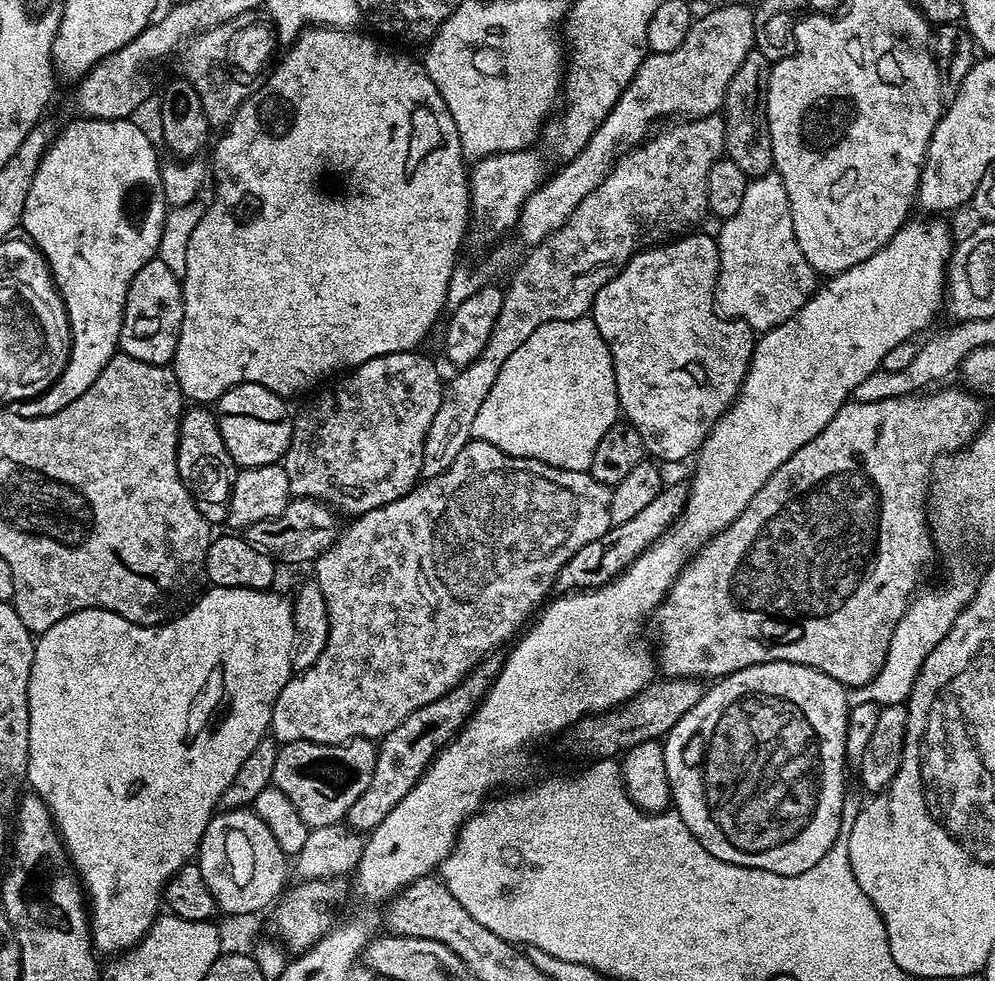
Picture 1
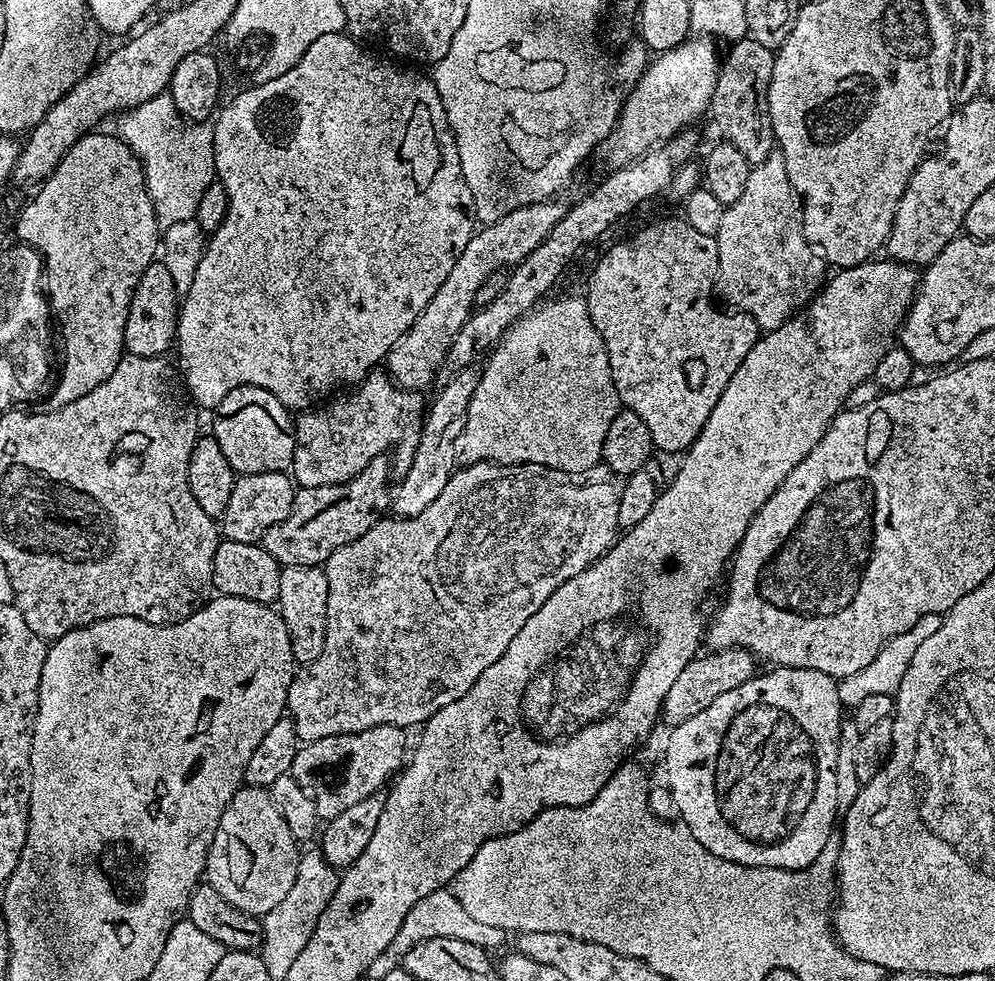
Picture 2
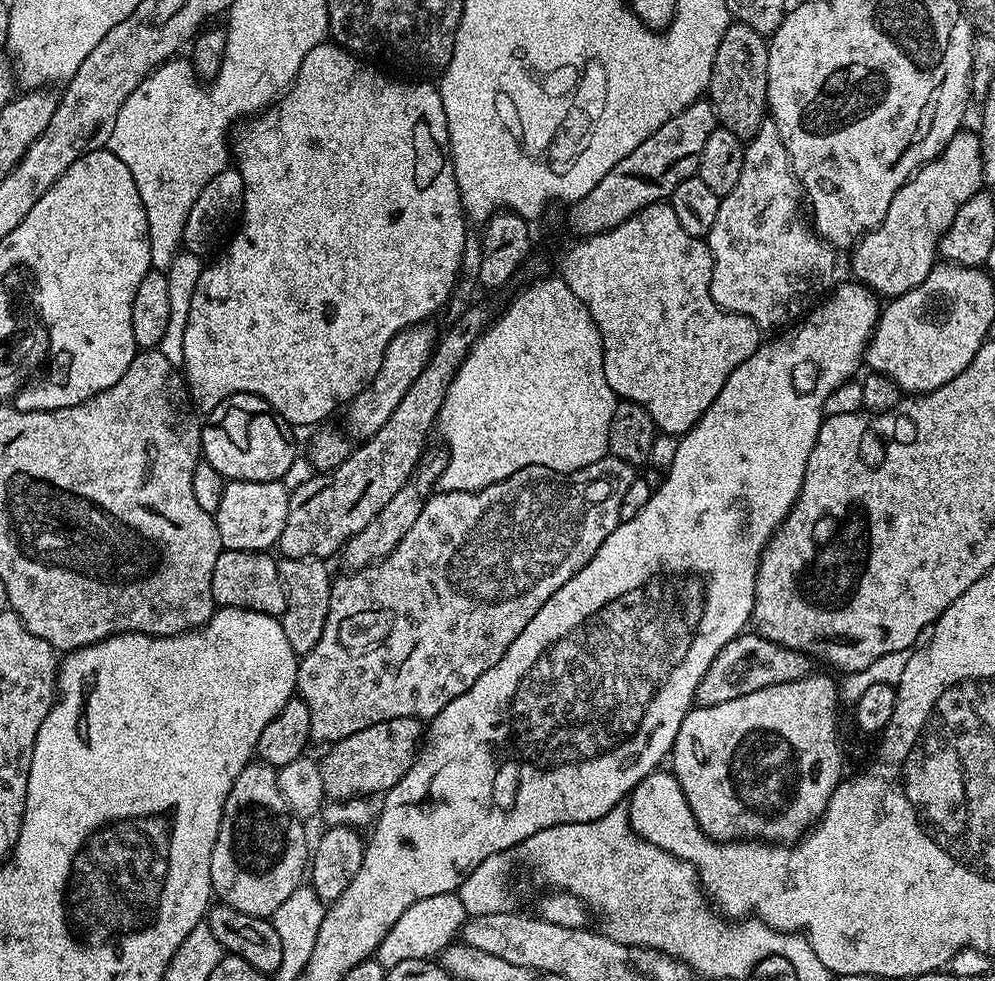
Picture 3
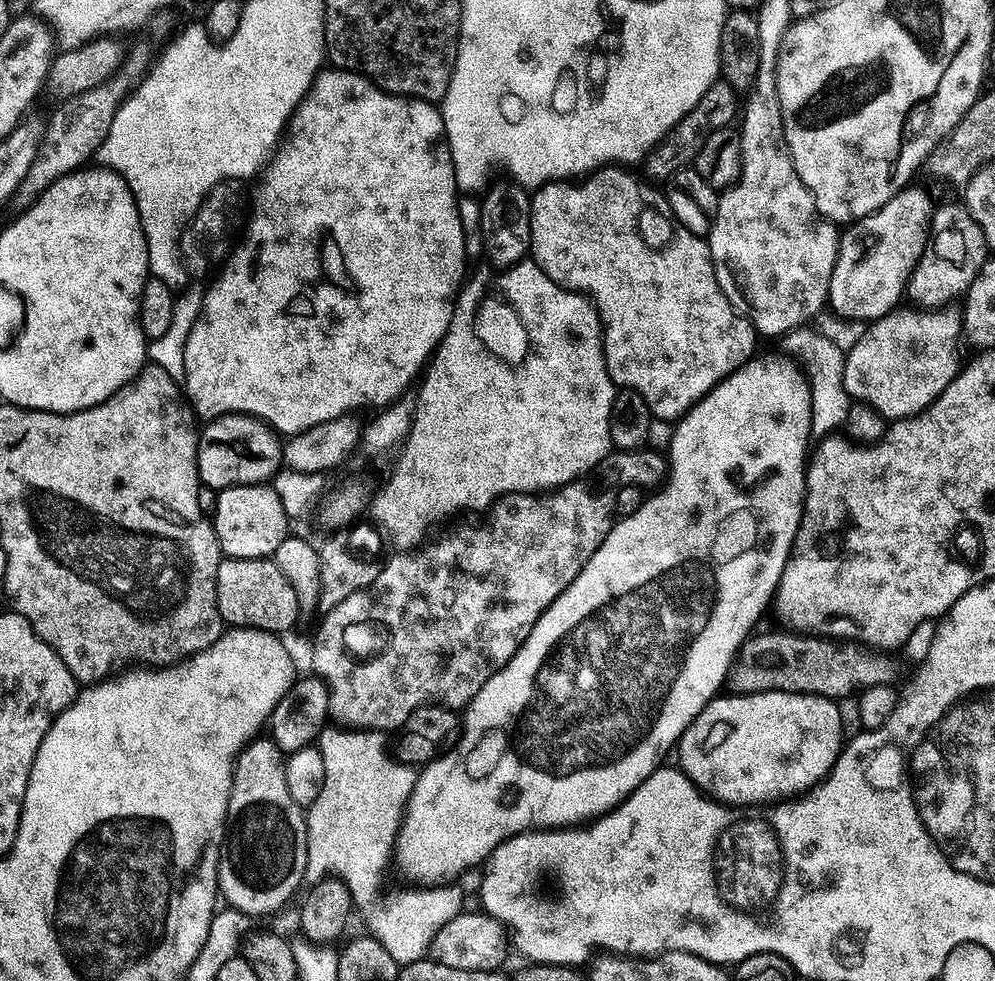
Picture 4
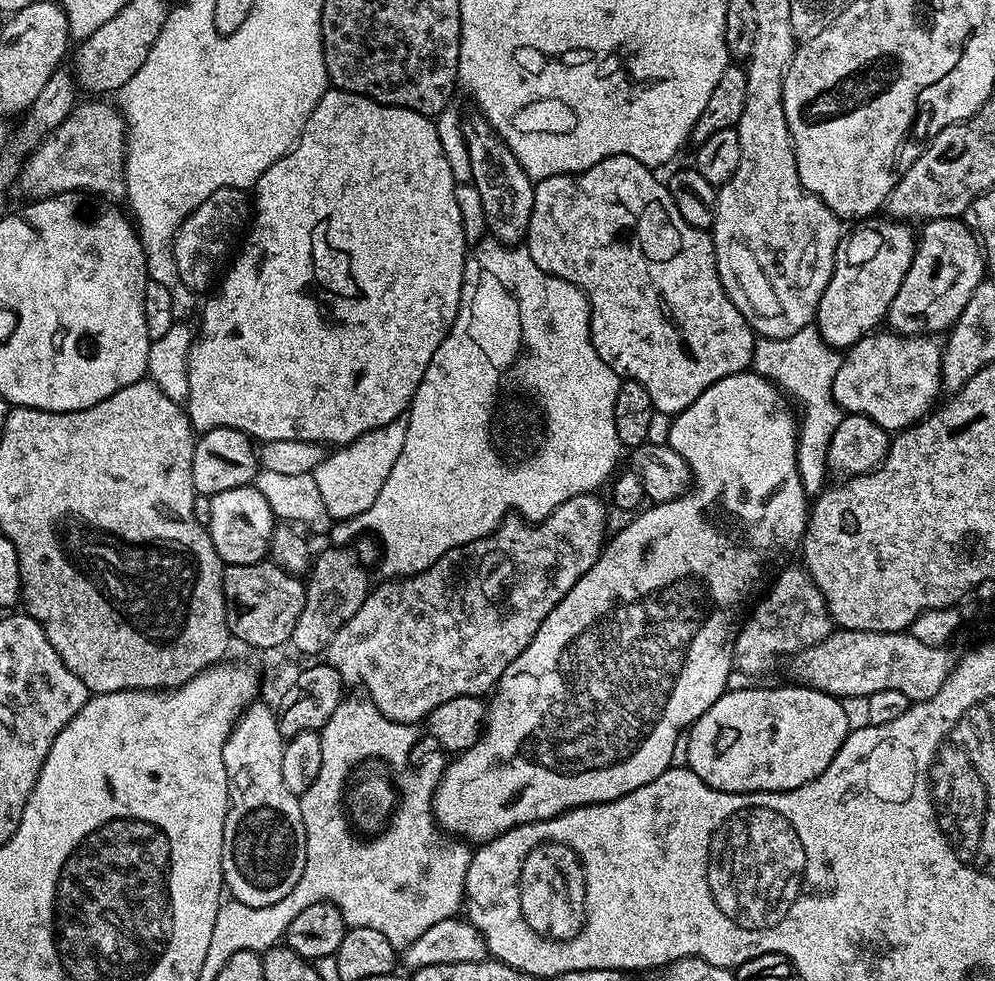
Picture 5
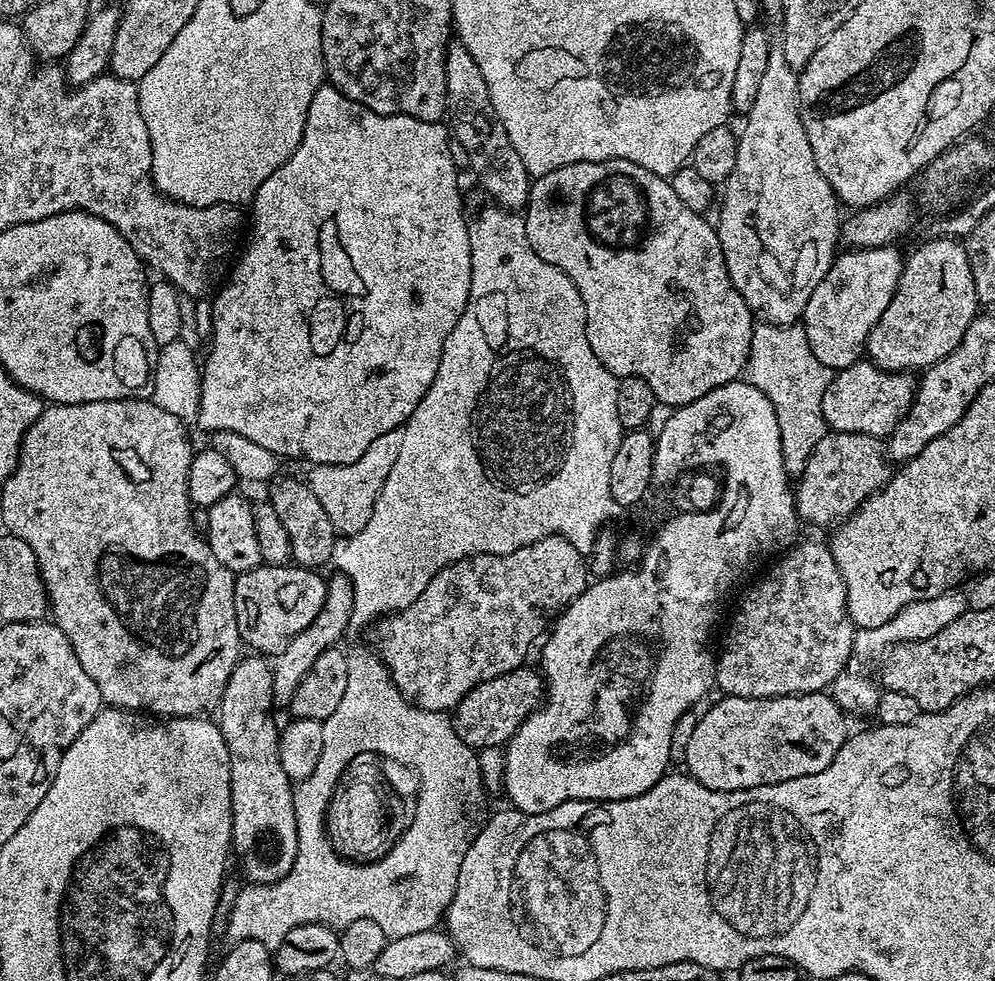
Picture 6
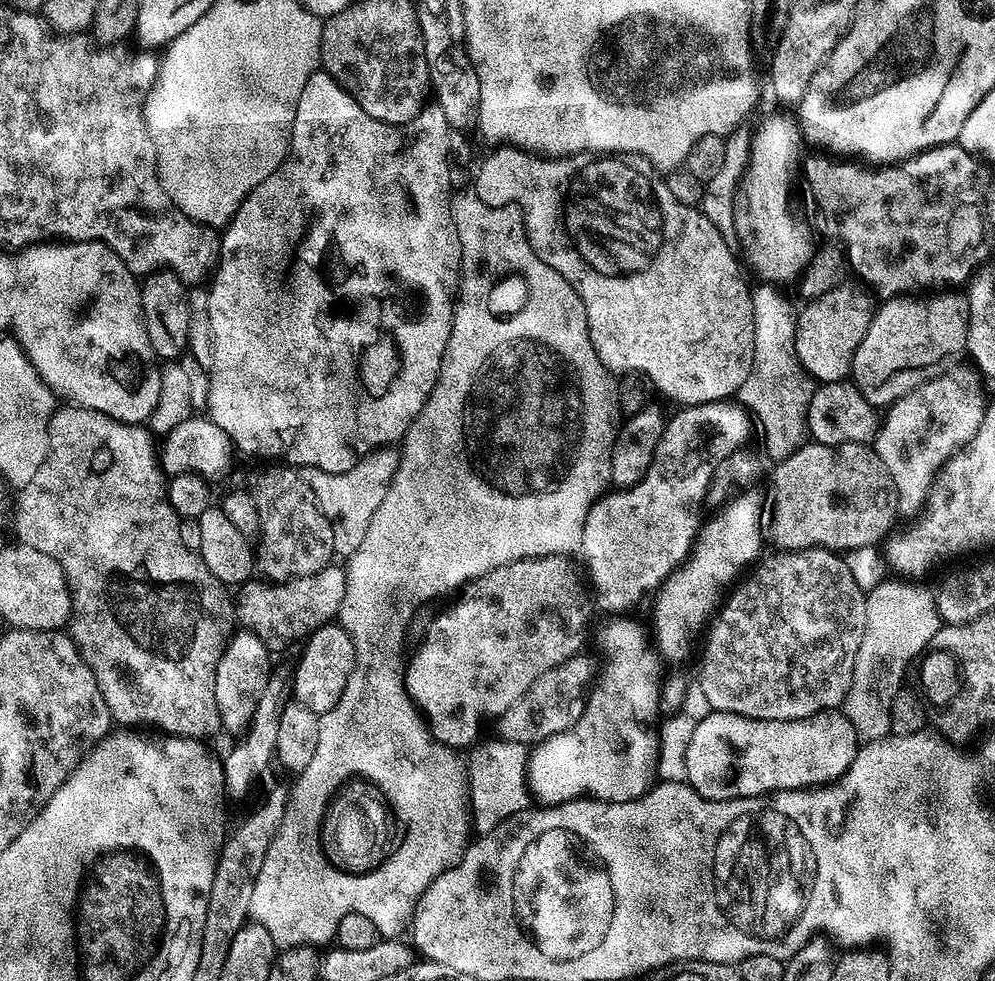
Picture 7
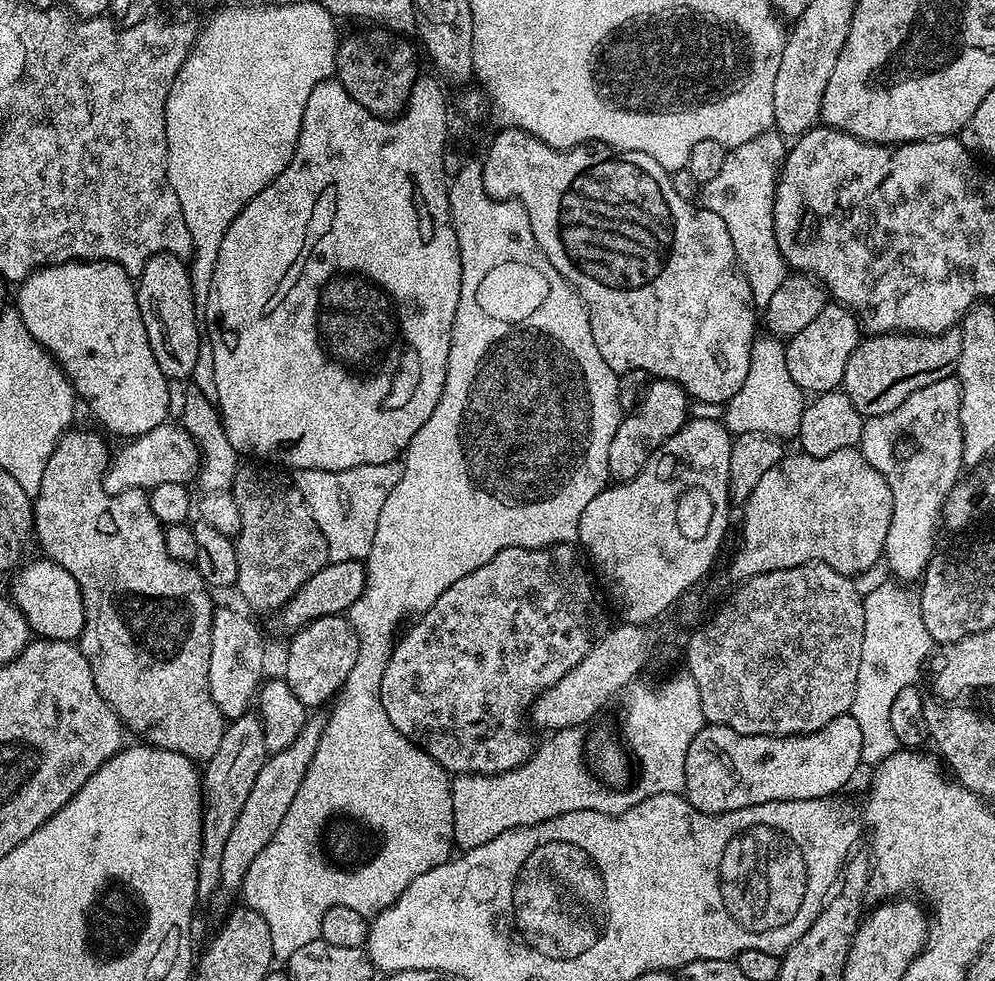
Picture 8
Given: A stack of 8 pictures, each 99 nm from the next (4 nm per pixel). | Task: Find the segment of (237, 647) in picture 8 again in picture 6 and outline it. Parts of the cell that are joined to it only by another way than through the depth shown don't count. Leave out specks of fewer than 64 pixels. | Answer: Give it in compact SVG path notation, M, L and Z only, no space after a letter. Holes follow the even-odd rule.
M260 654L245 655L234 666L218 705L218 729L230 762L232 846L248 884L273 884L294 866L298 828L294 818L293 781L286 778L278 758L280 728L272 717L272 669Z

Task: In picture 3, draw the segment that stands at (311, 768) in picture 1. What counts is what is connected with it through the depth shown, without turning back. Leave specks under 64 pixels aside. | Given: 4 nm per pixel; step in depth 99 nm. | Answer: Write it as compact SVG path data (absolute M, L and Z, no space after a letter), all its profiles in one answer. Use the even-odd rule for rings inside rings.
M415 716L410 718L394 718L386 722L378 722L374 726L366 726L366 730L358 730L358 734L350 734L346 738L335 741L324 757L319 757L320 773L324 795L329 801L339 802L363 797L364 792L389 792L397 779L414 766L418 755L416 743L421 743L426 728Z

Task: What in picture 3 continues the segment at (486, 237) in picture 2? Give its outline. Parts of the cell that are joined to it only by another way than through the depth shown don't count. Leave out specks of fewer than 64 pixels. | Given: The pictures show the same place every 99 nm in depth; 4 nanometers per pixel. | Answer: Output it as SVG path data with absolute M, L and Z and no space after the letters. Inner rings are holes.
M428 322L414 324L390 338L390 346L386 346L386 354L376 377L355 398L348 401L348 413L344 416L342 428L353 441L366 441L378 430L382 430L382 426L386 426L390 414L398 410L398 402L406 398L406 390L414 386L414 378L418 378L418 374L422 374L422 370L428 365L438 341L438 332L430 325Z

